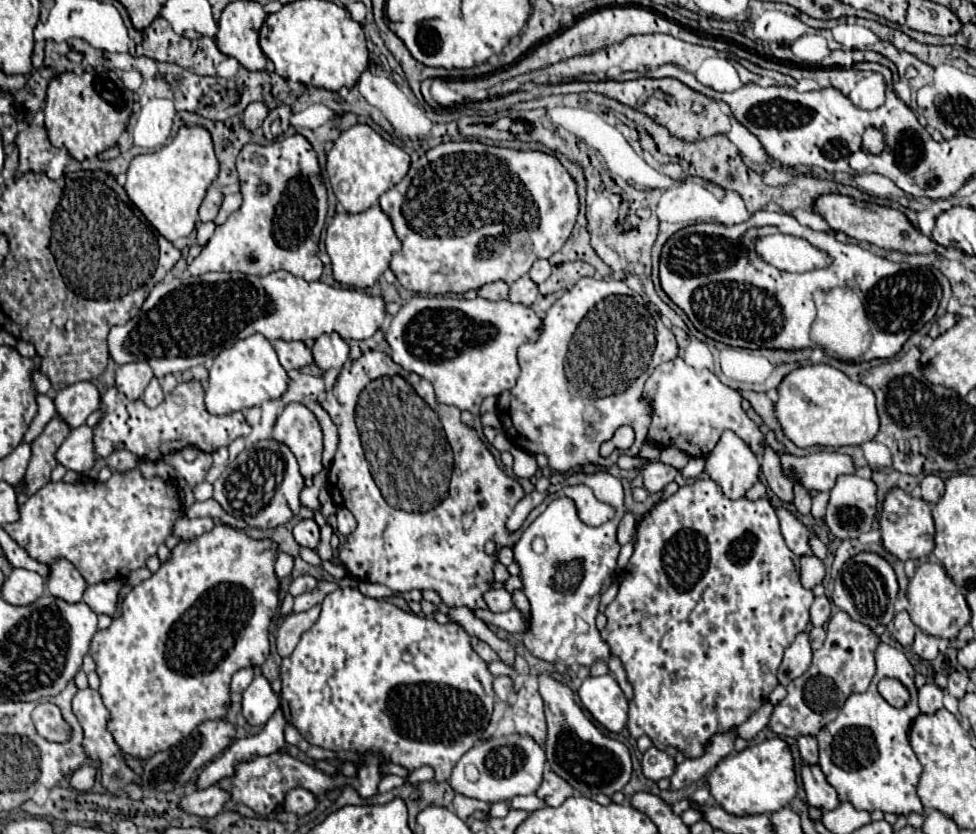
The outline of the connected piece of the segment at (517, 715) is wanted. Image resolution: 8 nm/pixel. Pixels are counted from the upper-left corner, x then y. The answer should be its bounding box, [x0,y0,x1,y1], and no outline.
[511,687,547,745]

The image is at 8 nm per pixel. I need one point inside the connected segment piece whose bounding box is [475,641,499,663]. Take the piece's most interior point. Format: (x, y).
(485, 652)

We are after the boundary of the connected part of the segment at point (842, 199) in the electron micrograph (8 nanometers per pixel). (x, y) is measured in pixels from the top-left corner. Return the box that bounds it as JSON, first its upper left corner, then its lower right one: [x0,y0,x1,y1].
[813,195,943,253]

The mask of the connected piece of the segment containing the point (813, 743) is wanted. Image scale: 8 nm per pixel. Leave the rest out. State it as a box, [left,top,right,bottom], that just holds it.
[797,735,817,765]

